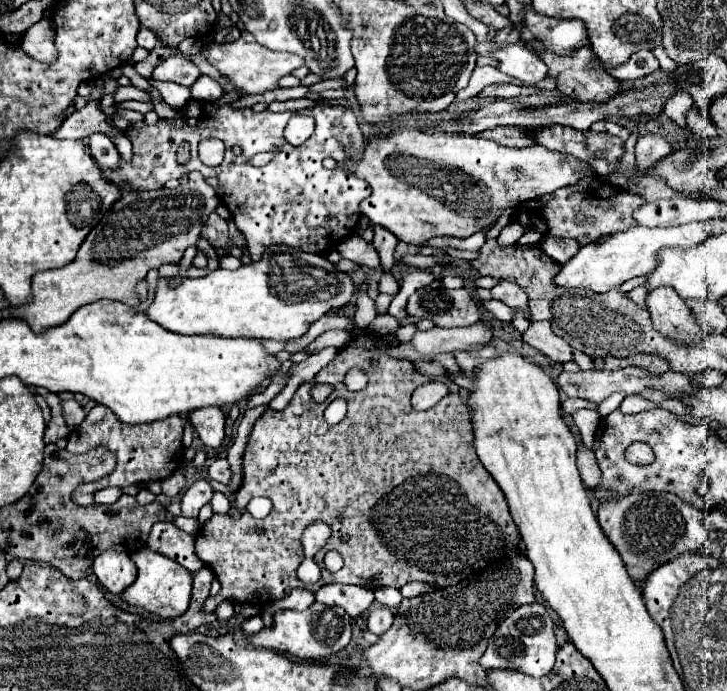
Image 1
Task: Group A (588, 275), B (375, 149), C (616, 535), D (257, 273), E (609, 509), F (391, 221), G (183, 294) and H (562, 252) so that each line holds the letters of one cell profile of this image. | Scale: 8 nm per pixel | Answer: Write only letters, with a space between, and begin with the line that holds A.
A
B F
C E
D G
H

